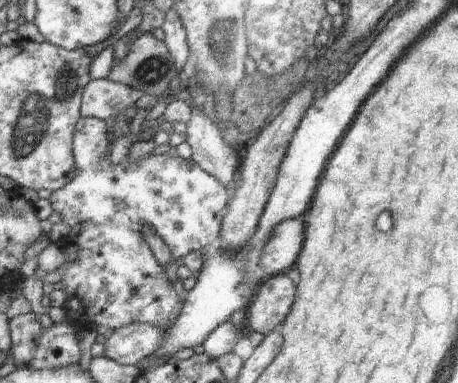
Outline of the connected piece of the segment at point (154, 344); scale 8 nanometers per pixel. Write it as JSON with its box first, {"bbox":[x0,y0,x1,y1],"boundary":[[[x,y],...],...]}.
{"bbox":[104,323,167,365],"boundary":[[[131,323],[107,333],[104,342],[107,358],[122,365],[134,365],[143,358],[156,354],[167,338],[166,326]]]}

